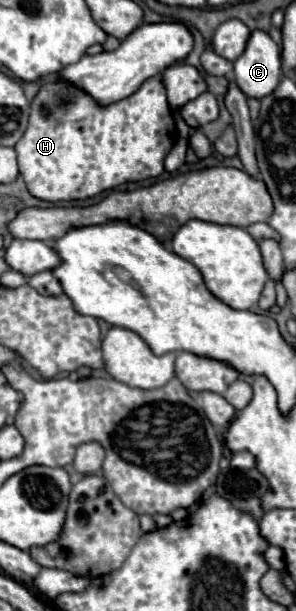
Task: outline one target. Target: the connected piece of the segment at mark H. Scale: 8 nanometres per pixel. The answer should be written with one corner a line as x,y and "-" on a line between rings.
162,78
146,80
138,92
102,106
68,80
40,86
30,102
30,122
18,140
18,168
28,192
46,202
94,198
126,182
158,178
164,158
176,144
176,120
166,100

